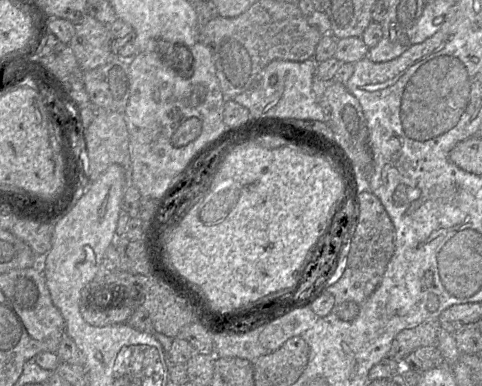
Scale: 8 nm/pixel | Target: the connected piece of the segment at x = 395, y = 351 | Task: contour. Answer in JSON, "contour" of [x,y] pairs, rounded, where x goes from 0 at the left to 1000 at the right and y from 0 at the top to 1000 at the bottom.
{"contour":[[[888,832],[867,845],[834,855],[813,883],[805,925],[834,935],[861,904],[878,896],[907,899],[907,865],[913,842],[907,832]]]}

